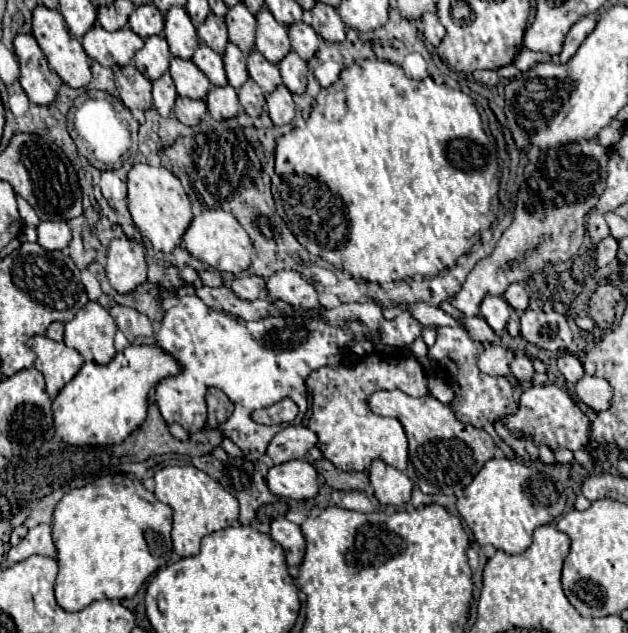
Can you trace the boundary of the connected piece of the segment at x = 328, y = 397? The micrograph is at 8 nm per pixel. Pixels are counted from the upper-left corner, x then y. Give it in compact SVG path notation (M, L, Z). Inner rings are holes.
M372 353L366 357L366 363L354 369L320 367L308 375L306 389L312 395L312 417L308 419L308 429L318 435L316 447L328 461L342 471L366 471L376 459L382 459L400 471L406 469L408 441L400 421L372 413L368 397L380 389L400 389L412 397L424 397L428 393L426 377L414 357L384 361Z

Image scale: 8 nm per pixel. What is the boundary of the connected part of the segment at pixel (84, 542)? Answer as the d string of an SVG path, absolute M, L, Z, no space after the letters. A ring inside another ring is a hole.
M108 475L108 477L100 477L90 485L84 485L80 489L74 489L70 493L66 493L60 503L54 509L54 521L52 521L52 537L54 537L54 545L58 551L58 579L56 579L56 601L64 611L82 611L84 607L88 607L94 599L130 599L136 595L136 591L140 589L140 585L160 567L164 567L170 557L172 557L172 541L170 541L170 529L172 529L172 509L158 501L150 491L144 489L144 485L140 481L136 481L134 477L128 479L126 475Z

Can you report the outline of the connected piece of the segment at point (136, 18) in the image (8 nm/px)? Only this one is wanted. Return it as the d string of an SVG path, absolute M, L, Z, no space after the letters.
M146 3L136 7L136 11L130 15L128 27L138 33L142 39L150 35L162 35L164 27L164 15L154 7L154 3Z

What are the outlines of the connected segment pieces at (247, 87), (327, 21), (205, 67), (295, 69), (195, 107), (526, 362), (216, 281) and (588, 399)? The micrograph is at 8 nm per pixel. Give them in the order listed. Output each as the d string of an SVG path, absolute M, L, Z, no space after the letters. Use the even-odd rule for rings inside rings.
M248 79L236 93L238 93L240 105L244 107L244 111L246 111L250 117L258 117L260 113L264 113L264 109L266 109L264 91L262 91L252 79Z
M318 3L312 9L312 29L320 37L324 37L326 41L332 41L332 43L340 43L346 39L346 33L344 33L346 27L344 27L338 11L324 3Z
M200 45L200 47L196 49L192 61L194 61L194 63L198 65L198 69L210 79L212 85L216 85L216 87L224 87L224 85L228 85L222 57L220 57L216 51L208 49L206 45Z
M290 51L278 63L278 69L280 69L282 81L290 89L290 93L298 93L300 95L300 93L306 91L306 73L308 73L308 67L306 67L306 61L302 61L296 51Z
M188 97L176 99L174 115L184 125L190 125L190 127L198 125L206 113L208 113L208 109L206 109L204 101L194 101L194 99L188 99Z
M520 355L512 361L510 365L512 369L512 375L520 381L520 383L526 383L526 381L532 381L532 375L534 375L534 367L532 367L532 359L526 357L526 355Z
M200 271L200 279L208 287L222 287L222 277L218 271Z
M584 375L574 383L574 391L582 403L586 403L594 411L606 411L612 401L612 387L606 379Z

